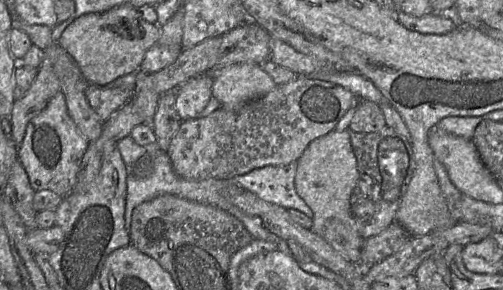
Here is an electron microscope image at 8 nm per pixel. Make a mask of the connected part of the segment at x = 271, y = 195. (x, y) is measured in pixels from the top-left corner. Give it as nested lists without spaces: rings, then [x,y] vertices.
[[[293,161],[283,166],[265,166],[232,180],[264,201],[286,209],[299,210],[313,220],[313,211],[295,189],[297,164],[297,161]]]

